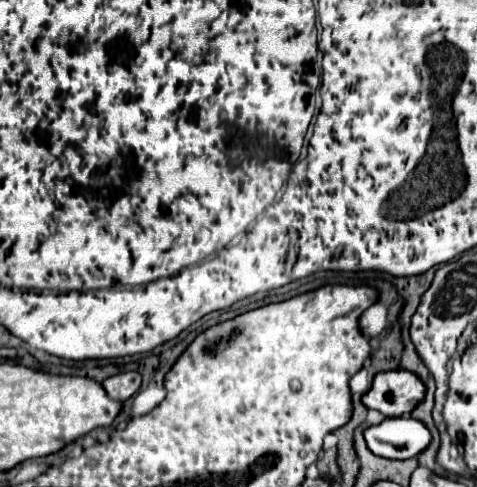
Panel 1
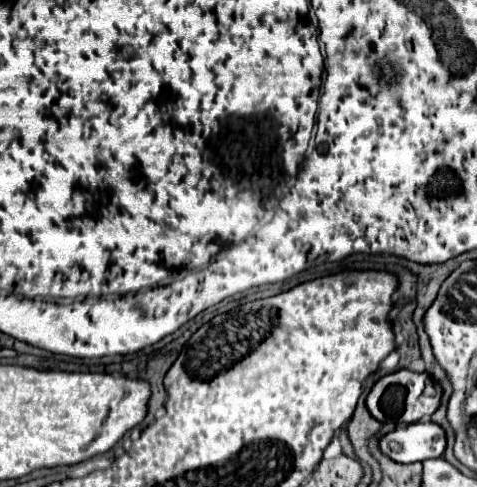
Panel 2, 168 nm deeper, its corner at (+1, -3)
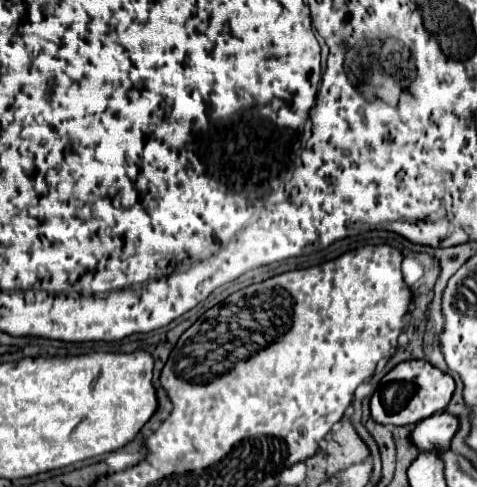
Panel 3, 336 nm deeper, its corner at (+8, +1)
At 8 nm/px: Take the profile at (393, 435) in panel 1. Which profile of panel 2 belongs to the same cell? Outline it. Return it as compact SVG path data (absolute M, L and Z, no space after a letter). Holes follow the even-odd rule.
M417 421L405 427L397 427L379 439L379 449L383 455L397 463L415 463L433 457L441 457L445 451L445 433L439 425L431 421ZM389 441L403 445L403 453L393 453Z

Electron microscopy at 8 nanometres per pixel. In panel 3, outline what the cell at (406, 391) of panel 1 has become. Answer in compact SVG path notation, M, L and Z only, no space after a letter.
M424 359L404 361L382 377L376 393L372 395L370 411L374 421L382 425L394 425L394 427L414 425L438 411L444 411L452 399L454 389L456 389L454 379L448 373L442 373L440 369L430 365L428 361Z

